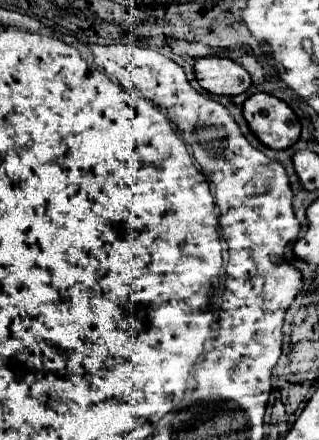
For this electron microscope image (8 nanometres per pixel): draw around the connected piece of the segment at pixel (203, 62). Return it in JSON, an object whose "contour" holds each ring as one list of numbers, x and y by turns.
{"contour":[[219,56,199,58,195,62,195,78,201,88,211,94,237,96,251,86,251,76,241,64]]}

